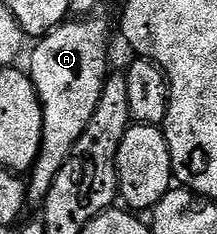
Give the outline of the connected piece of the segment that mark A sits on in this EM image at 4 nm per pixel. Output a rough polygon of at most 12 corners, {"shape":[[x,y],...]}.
{"shape":[[65,21],[32,51],[42,141],[26,179],[43,204],[90,125],[108,23]]}

